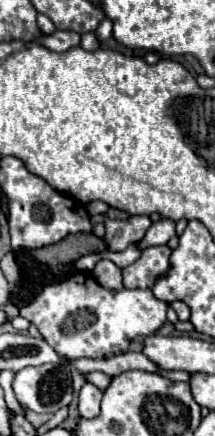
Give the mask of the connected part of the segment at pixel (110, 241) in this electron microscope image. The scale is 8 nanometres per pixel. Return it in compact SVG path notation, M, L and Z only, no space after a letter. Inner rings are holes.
M96 216L96 222L106 224L106 244L110 250L124 250L130 244L138 242L146 230L152 226L148 216L130 216L128 220L106 220L106 216Z

